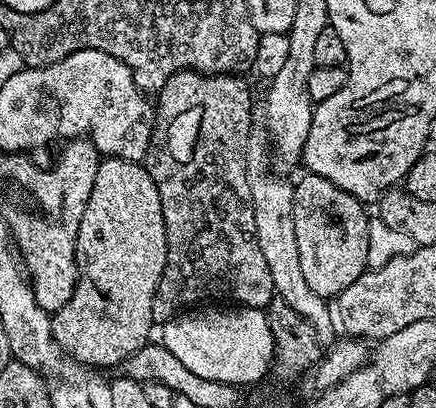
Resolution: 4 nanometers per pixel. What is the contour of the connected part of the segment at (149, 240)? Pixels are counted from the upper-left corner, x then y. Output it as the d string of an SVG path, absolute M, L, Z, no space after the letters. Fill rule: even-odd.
M101 158L86 213L82 213L82 225L78 225L76 288L70 301L52 315L52 336L64 354L89 369L119 368L125 359L150 342L148 334L154 328L152 306L158 281L166 269L167 248L162 201L147 167L125 159Z

